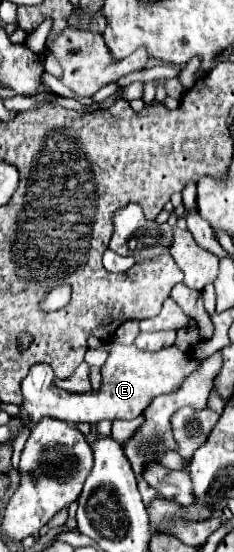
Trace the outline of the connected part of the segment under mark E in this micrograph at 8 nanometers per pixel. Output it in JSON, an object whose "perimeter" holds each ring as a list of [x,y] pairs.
{"perimeter":[[[114,344],[110,356],[106,360],[106,376],[104,386],[100,392],[84,392],[84,394],[70,394],[58,390],[54,386],[54,372],[48,364],[36,364],[30,368],[30,374],[22,382],[24,404],[20,406],[24,414],[32,422],[38,422],[44,416],[52,416],[66,422],[100,422],[100,420],[132,420],[136,418],[154,396],[168,394],[176,390],[182,380],[198,368],[200,360],[180,352],[178,348],[170,346],[166,350],[158,350],[156,354],[148,354],[148,350],[136,350],[134,344],[120,346]]]}

